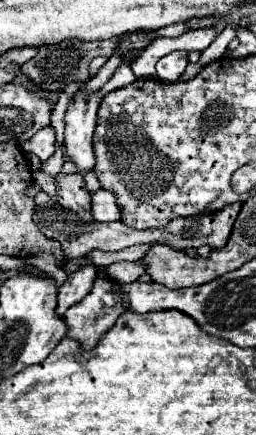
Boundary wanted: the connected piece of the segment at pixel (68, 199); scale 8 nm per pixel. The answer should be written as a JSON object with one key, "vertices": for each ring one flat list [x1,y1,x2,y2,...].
{"vertices":[[78,173,72,175,58,175,58,201,64,209,76,213,82,221,94,223,92,209,90,209,90,193,84,185,84,179]]}

